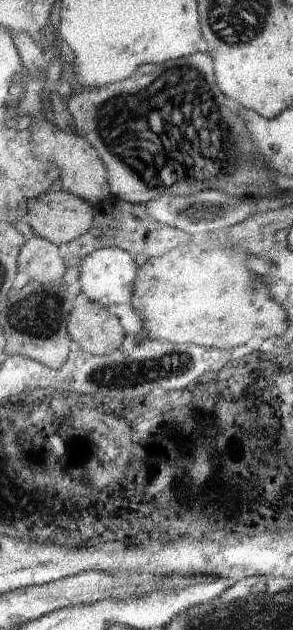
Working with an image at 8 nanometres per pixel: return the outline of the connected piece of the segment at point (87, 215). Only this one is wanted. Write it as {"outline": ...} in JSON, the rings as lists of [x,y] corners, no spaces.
{"outline":[[[61,190],[58,193],[45,193],[28,203],[27,223],[34,235],[64,247],[66,243],[85,236],[93,226],[93,206],[83,197]]]}

